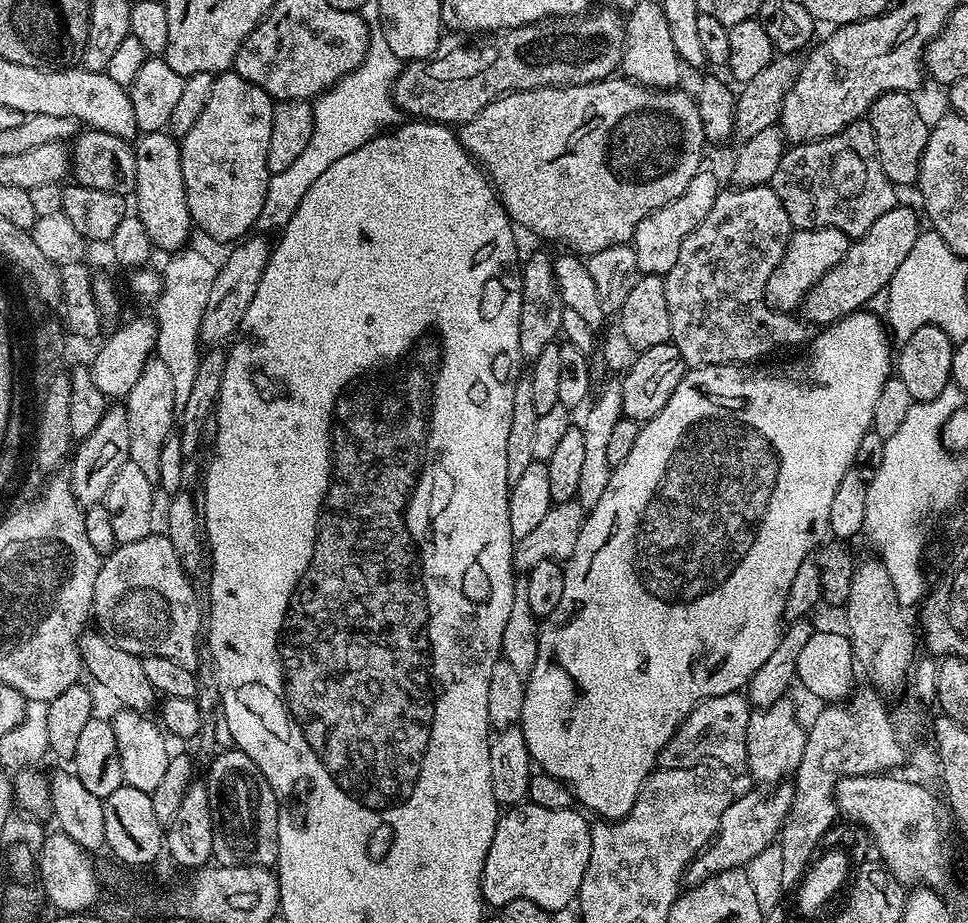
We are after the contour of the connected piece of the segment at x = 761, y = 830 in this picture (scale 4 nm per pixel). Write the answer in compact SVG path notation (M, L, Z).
M781 782L771 790L756 790L748 792L745 796L737 795L730 806L726 806L726 814L722 814L722 822L716 831L716 838L692 861L688 866L686 880L689 885L695 886L717 872L725 872L731 868L743 869L751 865L756 856L765 855L768 848L773 847L774 841L779 837L788 817L792 805L793 785Z

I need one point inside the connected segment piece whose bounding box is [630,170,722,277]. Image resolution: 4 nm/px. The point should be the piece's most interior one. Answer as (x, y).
(660, 235)

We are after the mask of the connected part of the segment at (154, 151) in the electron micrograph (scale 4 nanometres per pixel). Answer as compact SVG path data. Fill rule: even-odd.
M167 131L146 132L135 141L134 147L138 162L134 214L142 226L146 226L146 234L159 251L161 248L165 254L179 252L189 243L188 235L194 232L194 225L186 202L186 186L182 182L182 158L177 137Z

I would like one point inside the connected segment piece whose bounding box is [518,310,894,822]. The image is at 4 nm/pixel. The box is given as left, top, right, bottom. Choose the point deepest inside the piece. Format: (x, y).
(675, 593)

